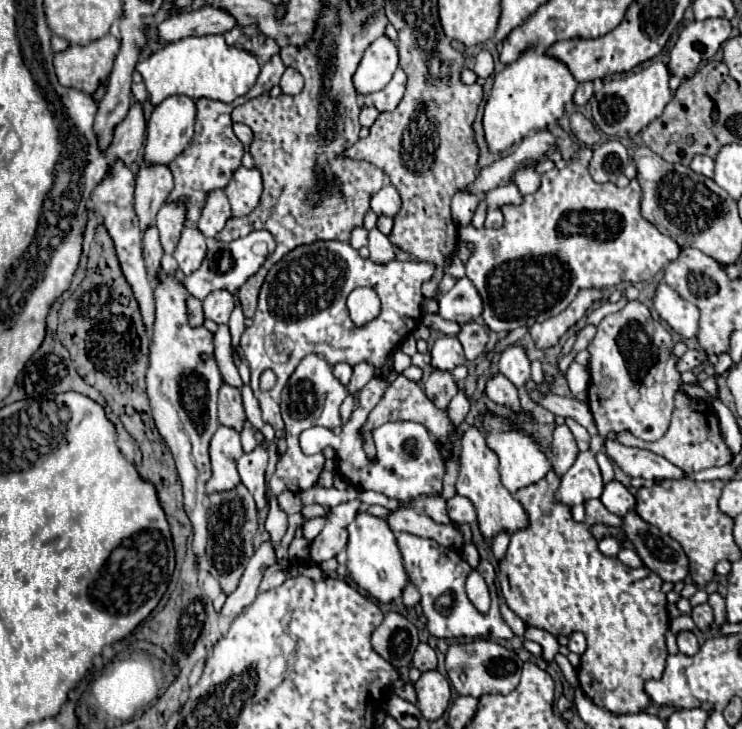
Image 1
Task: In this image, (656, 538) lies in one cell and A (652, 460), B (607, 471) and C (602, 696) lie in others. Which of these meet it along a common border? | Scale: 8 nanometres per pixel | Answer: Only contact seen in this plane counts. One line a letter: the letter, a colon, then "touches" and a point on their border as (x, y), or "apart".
A: apart
B: apart
C: touches (654, 572)

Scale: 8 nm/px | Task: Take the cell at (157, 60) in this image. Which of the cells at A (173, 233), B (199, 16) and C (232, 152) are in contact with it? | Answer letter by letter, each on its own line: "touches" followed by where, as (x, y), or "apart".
A: apart
B: touches (192, 36)
C: touches (237, 97)

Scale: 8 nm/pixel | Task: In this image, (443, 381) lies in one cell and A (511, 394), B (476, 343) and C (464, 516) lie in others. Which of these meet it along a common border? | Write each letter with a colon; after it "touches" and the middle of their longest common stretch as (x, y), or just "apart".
A: apart
B: apart
C: apart

